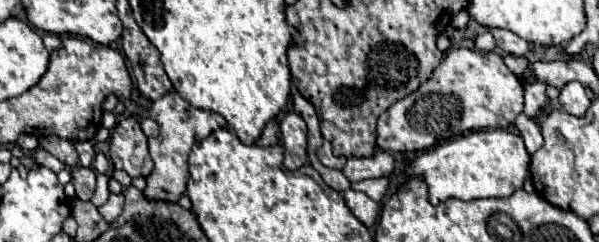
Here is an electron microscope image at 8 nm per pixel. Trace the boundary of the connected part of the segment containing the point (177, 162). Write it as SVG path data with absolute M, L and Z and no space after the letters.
M169 92L161 96L159 100L153 100L149 108L149 116L159 124L159 134L149 138L149 154L153 158L153 172L145 178L147 186L143 190L143 196L149 200L163 200L163 202L177 202L185 194L187 178L189 178L189 152L195 140L207 138L213 130L225 128L227 122L223 116L219 116L213 110L201 110L193 108L189 102L185 102L177 92Z

